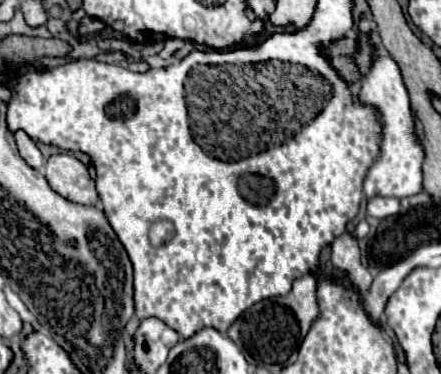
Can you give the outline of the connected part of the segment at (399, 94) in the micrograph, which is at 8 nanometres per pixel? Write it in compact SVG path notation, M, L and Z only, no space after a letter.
M381 50L373 54L371 70L363 76L363 84L359 90L359 100L361 104L369 104L377 110L379 120L381 120L381 152L377 160L369 166L369 172L363 180L363 192L367 198L373 196L393 196L393 198L407 198L413 194L421 192L421 164L425 158L425 152L421 144L417 142L413 134L413 114L409 106L409 96L399 72L399 66L395 60Z

